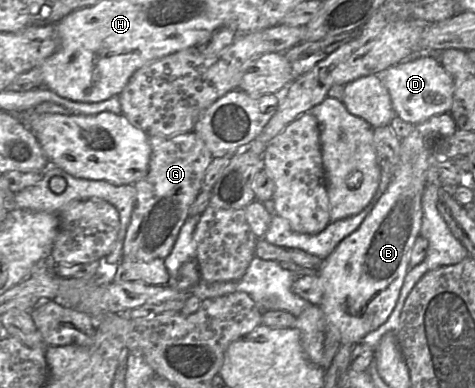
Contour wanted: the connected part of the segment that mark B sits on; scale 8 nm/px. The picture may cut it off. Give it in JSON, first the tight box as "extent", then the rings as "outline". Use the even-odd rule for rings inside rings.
{"extent":[318,113,457,346],"outline":[[[449,113],[433,116],[414,125],[410,135],[401,139],[400,159],[387,189],[359,228],[345,237],[318,269],[323,285],[323,297],[319,306],[325,315],[326,333],[336,330],[340,343],[352,346],[360,343],[368,333],[385,323],[395,308],[410,269],[413,246],[420,234],[423,216],[422,194],[429,183],[429,171],[434,155],[433,143],[438,138],[451,136],[457,130],[455,120]]]}

